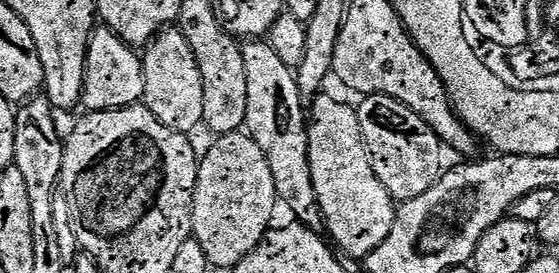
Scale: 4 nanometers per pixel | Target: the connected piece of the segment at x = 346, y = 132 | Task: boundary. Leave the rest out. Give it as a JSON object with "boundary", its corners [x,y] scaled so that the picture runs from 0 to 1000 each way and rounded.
{"boundary":[[[585,341],[572,344],[553,392],[549,527],[560,692],[567,692],[583,857],[599,872],[597,901],[615,934],[665,934],[696,868],[696,839],[703,839],[710,744],[689,678],[674,663],[667,604],[660,604],[637,396],[606,363],[590,363]]]}

